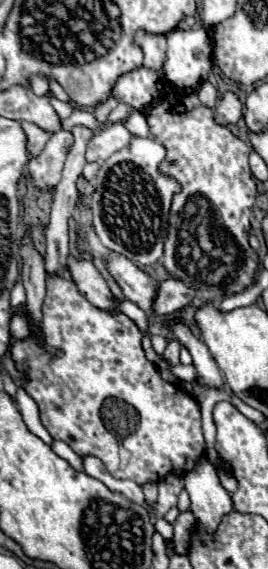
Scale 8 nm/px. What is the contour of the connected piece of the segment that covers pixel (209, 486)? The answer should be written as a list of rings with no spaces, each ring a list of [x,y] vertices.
[[[202,457],[192,473],[184,475],[184,487],[192,501],[196,529],[214,535],[222,519],[232,511],[232,499],[216,477],[216,467]]]

